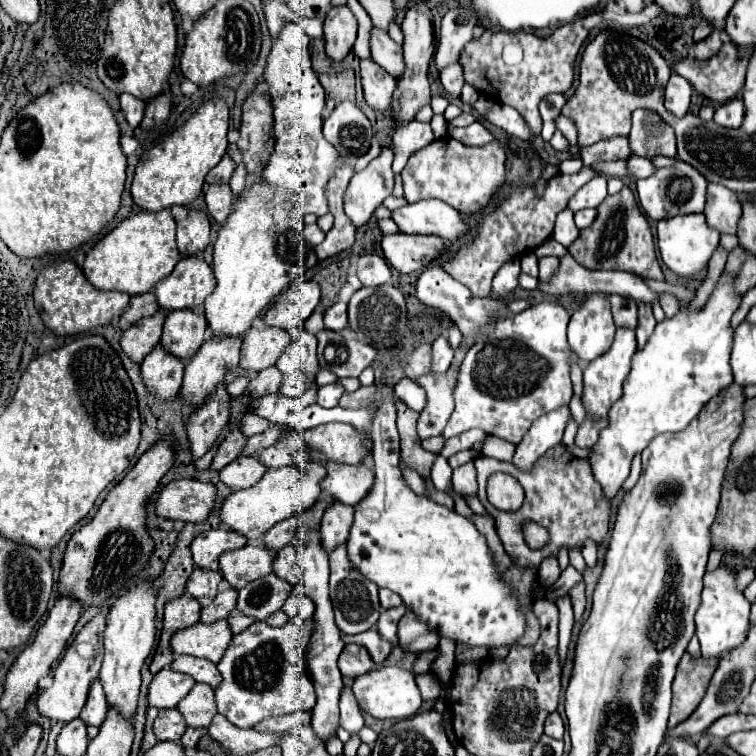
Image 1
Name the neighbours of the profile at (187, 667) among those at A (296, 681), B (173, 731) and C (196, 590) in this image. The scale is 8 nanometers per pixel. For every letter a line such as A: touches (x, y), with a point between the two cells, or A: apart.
A: touches (220, 675)
B: apart
C: apart

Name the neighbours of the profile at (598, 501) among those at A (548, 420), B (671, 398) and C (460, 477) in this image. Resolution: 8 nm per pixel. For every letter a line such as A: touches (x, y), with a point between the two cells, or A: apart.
A: touches (536, 460)
B: touches (596, 480)
C: touches (475, 477)

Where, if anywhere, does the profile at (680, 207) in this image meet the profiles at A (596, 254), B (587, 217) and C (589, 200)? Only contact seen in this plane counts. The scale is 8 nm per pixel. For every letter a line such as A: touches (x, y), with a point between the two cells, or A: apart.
A: touches (642, 210)
B: apart
C: apart

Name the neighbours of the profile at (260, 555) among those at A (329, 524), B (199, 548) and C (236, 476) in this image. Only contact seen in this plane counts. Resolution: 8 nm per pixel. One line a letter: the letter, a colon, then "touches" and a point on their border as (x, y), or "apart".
A: apart
B: touches (227, 551)
C: apart

